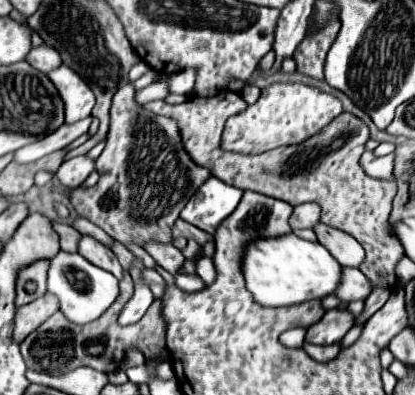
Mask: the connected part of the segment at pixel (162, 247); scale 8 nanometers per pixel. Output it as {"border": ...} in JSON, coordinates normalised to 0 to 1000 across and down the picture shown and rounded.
{"border":[[[354,608],[345,618],[345,633],[369,648],[369,658],[393,673],[402,689],[412,694],[427,694],[436,684],[436,668],[441,668],[441,643],[431,628],[422,628],[412,613],[378,613],[378,608]]]}

